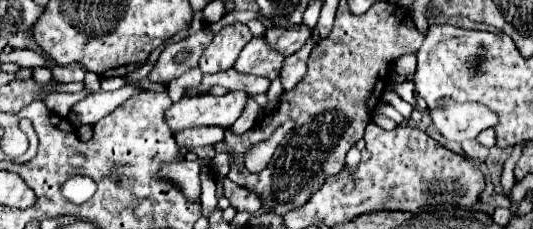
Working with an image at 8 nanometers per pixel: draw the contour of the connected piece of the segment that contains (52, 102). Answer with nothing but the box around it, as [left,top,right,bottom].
[44,89,90,117]

